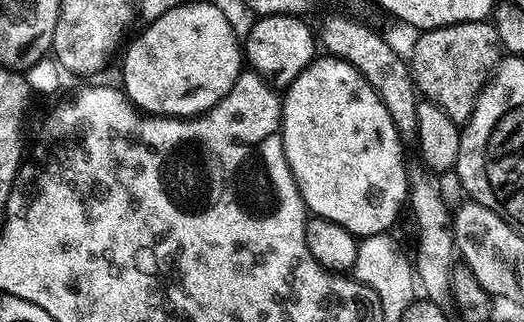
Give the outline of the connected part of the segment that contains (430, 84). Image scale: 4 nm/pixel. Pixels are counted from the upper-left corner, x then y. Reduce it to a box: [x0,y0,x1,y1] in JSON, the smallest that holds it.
[408,20,503,126]

